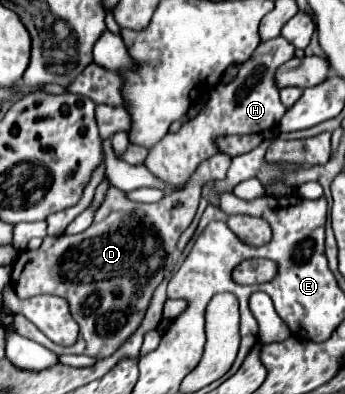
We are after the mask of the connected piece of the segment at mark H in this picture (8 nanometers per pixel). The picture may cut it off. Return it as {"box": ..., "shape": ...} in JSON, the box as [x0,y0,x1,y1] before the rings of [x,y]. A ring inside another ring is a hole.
{"box":[145,36,295,184],"shape":[[[281,36],[259,44],[249,62],[243,62],[239,66],[239,72],[233,82],[217,84],[211,90],[207,104],[201,108],[201,114],[183,124],[179,132],[167,134],[159,144],[149,150],[145,166],[167,184],[181,184],[191,178],[191,174],[199,168],[201,162],[219,152],[217,138],[231,134],[265,134],[269,130],[275,130],[275,126],[279,126],[281,118],[287,112],[287,108],[279,100],[275,72],[291,58],[295,58],[295,48]]]}

